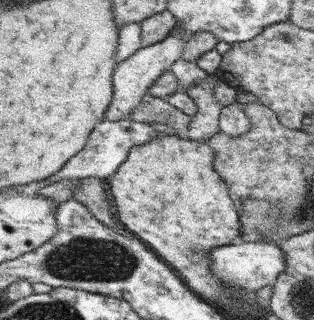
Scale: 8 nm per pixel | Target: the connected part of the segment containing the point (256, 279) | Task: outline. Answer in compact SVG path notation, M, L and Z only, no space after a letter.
M271 240L247 241L240 242L239 245L229 243L211 248L210 273L228 287L242 289L247 293L255 293L257 289L265 285L272 286L275 277L280 275L286 267L285 257L277 243Z

